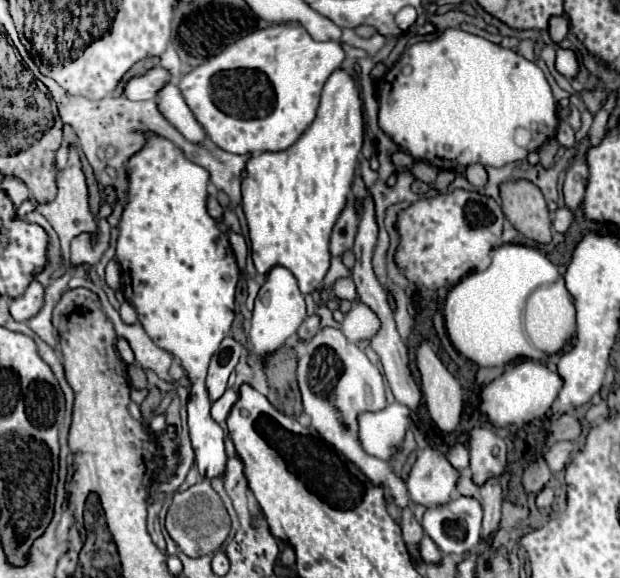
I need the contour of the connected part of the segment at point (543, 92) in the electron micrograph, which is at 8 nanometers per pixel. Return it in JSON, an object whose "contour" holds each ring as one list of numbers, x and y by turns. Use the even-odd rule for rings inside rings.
{"contour":[[446,28,434,40,412,44,400,60,378,80,378,126,402,150,414,158,436,166,438,170,454,170,458,164,504,166,526,158,530,150,554,138,558,116,550,84,536,62,530,62,514,50,502,48,482,36,468,34,460,28],[526,128,532,136,526,148,514,142,514,132]]}

